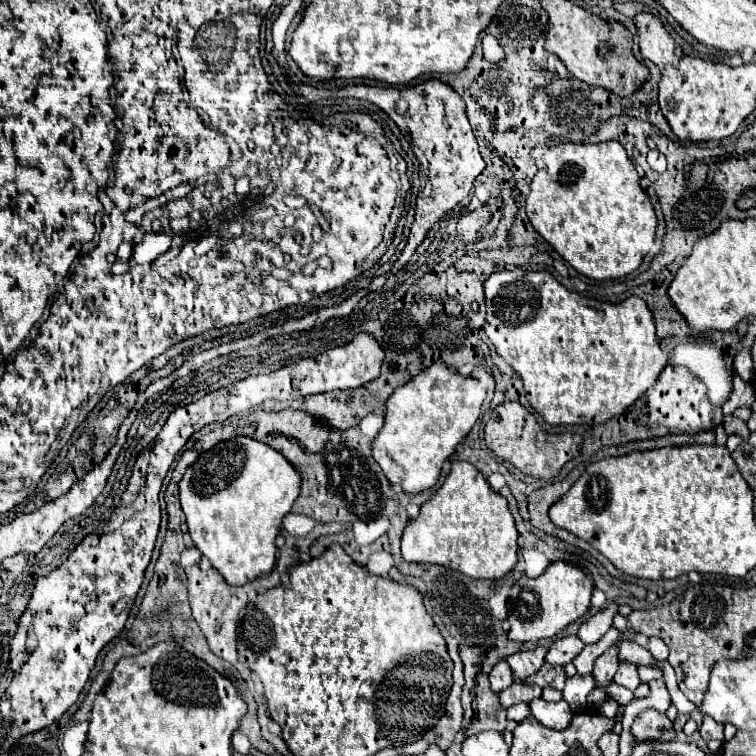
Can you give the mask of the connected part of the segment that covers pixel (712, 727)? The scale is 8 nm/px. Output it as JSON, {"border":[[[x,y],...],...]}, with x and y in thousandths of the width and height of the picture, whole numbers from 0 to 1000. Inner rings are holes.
{"border":[[[931,947],[931,955],[926,960],[926,974],[931,979],[958,979],[955,966],[958,966],[955,958],[950,958],[947,952],[942,952],[939,947]]]}

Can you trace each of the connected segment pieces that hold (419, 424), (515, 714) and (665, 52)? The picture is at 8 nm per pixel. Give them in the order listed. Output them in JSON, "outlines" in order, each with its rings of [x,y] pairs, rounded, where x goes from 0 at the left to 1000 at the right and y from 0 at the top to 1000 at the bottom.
{"outlines":[[[[574,479],[569,487],[558,489],[553,497],[529,511],[511,529],[511,556],[492,587],[492,603],[503,614],[511,632],[519,640],[529,640],[534,651],[542,653],[553,653],[563,646],[571,646],[582,630],[587,608],[601,601],[603,590],[630,561],[640,526],[643,526],[643,513],[635,503],[616,500],[603,489],[595,489],[587,479]]],[[[680,931],[669,942],[672,942],[672,952],[680,952],[680,955],[690,955],[690,952],[696,952],[701,947],[698,931]]],[[[847,16],[841,19],[839,26],[852,79],[860,79],[873,90],[889,85],[890,79],[892,85],[897,85],[897,79],[902,77],[902,66],[894,61],[892,50],[881,42],[876,26],[860,16]]]]}

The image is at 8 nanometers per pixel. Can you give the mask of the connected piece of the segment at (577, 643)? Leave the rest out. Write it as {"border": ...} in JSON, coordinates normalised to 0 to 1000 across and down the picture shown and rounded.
{"border":[[[749,841],[743,847],[735,847],[725,865],[722,865],[722,876],[730,881],[749,881],[754,878],[767,862],[772,860],[772,849],[765,841]]]}

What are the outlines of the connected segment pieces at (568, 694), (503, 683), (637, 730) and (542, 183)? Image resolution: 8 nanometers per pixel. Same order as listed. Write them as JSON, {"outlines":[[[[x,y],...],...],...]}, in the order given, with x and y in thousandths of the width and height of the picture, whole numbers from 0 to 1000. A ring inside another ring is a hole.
{"outlines":[[[[757,894],[749,899],[749,910],[743,913],[746,926],[754,931],[758,942],[766,942],[775,934],[775,921],[786,913],[786,897],[783,894]]],[[[661,873],[661,876],[651,884],[651,889],[648,889],[651,913],[653,913],[653,915],[664,915],[664,913],[672,910],[677,902],[680,902],[677,884],[672,884],[672,876],[669,876],[669,873]]],[[[857,937],[849,939],[839,958],[836,958],[836,968],[841,974],[841,981],[852,981],[852,979],[889,979],[892,968],[889,968],[889,955],[884,952],[881,944]]],[[[815,185],[799,190],[738,190],[709,193],[704,198],[712,228],[704,235],[696,262],[696,283],[712,310],[733,325],[733,331],[767,362],[786,370],[807,370],[836,362],[862,331],[868,317],[868,280],[860,259],[847,246],[847,233],[831,209],[825,193]]]]}

